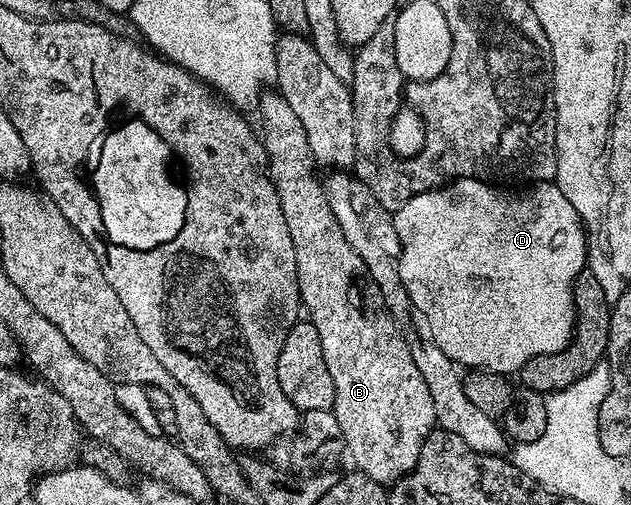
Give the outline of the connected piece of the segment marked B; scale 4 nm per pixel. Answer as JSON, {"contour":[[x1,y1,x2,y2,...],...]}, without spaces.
{"contour":[[266,91,258,100,256,116,258,116,256,132,261,137,262,146,266,152,266,167,270,174,270,181,276,187,276,195,280,199,280,211,284,211,284,223,288,223,288,235,292,235,292,247,296,247,296,275,298,276,300,305,305,312,306,309,310,312,307,313,309,321,314,324,316,331,320,331,320,347,324,347,324,363,328,363,328,375,332,375,332,383,334,384,332,412,336,415,336,423,340,423,341,442,348,457,350,453,351,459,354,460,353,468,357,472,368,475,387,487,393,486,394,482,408,476,414,470,420,455,420,447,424,447,428,435,434,432,436,428,432,395,428,395,428,386,425,385,424,378,421,377,416,363,412,363,412,351,408,351,408,343,398,329,398,324,390,318,390,312,382,306,381,300,368,288,366,268,360,259,360,255,356,255,356,251,352,251,352,246,348,244,348,239,344,239,344,231,340,231,340,223,336,223,336,215,332,215,332,207,326,198,326,186,320,180,320,177,318,181,317,175,314,174,316,162,312,155,312,147,308,147,308,134,305,133,300,119,296,119,296,111,292,111,292,107,288,107,288,103,282,98,281,93]]}

